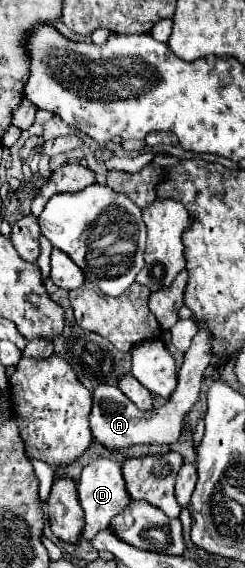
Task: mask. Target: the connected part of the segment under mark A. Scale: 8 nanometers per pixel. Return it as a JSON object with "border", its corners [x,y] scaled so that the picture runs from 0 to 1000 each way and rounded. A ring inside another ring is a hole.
{"border":[[[808,577],[808,588],[784,599],[784,609],[751,623],[751,641],[727,655],[727,680],[710,694],[694,697],[686,711],[661,718],[629,718],[604,725],[580,725],[531,708],[482,680],[416,676],[384,683],[384,718],[367,725],[367,754],[376,764],[400,778],[416,778],[433,789],[506,789],[539,785],[563,778],[604,778],[604,782],[702,782],[735,771],[743,757],[743,739],[767,729],[767,722],[800,711],[808,694],[816,694],[816,673],[833,665],[833,651],[865,641],[857,627],[857,585],[841,577]]]}

